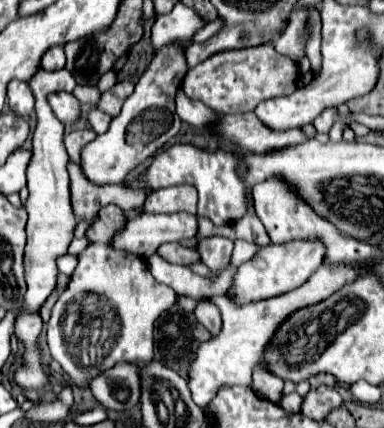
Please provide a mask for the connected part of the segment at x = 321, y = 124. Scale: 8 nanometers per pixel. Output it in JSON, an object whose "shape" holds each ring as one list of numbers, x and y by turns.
{"shape":[[328,110,326,114,320,114,312,124,314,124,314,128,316,128,316,132,328,132,330,130,330,126,334,124,334,114,336,114,336,110]]}

